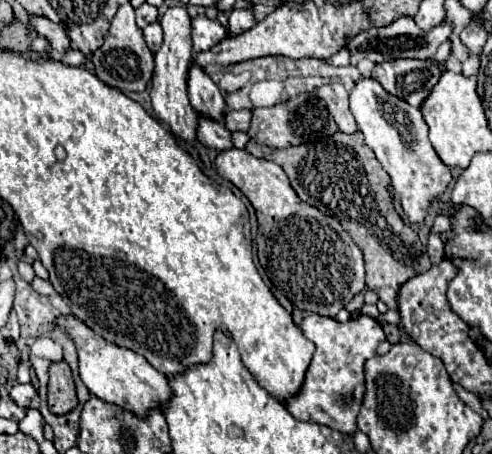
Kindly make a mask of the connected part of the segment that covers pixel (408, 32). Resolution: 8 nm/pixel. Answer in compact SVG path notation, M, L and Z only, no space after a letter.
M400 17L396 21L392 21L390 25L384 27L376 27L372 25L366 31L360 31L354 37L348 37L346 41L346 49L350 51L350 65L358 65L362 59L370 59L372 63L384 63L384 61L392 61L398 57L410 57L410 59L432 59L436 49L446 43L450 39L452 33L452 23L450 21L442 21L440 25L436 25L430 31L424 31L416 25L416 21L412 17Z

